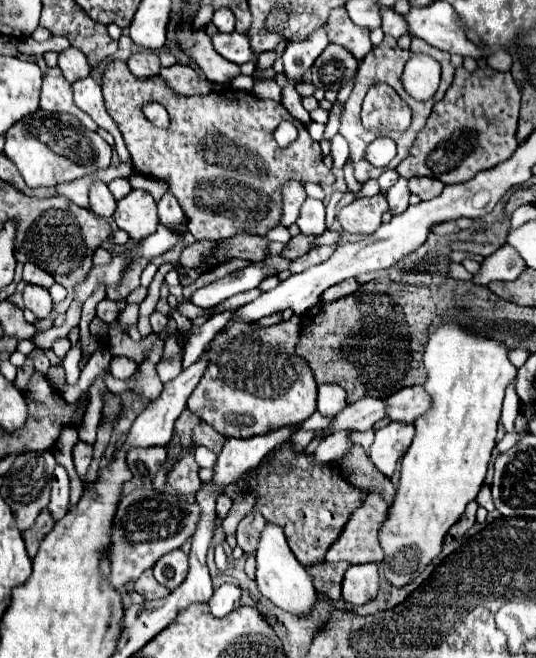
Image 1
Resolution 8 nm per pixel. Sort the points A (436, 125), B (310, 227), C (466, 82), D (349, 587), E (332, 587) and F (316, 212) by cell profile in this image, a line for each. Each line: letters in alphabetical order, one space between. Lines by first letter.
A C
B F
D
E

